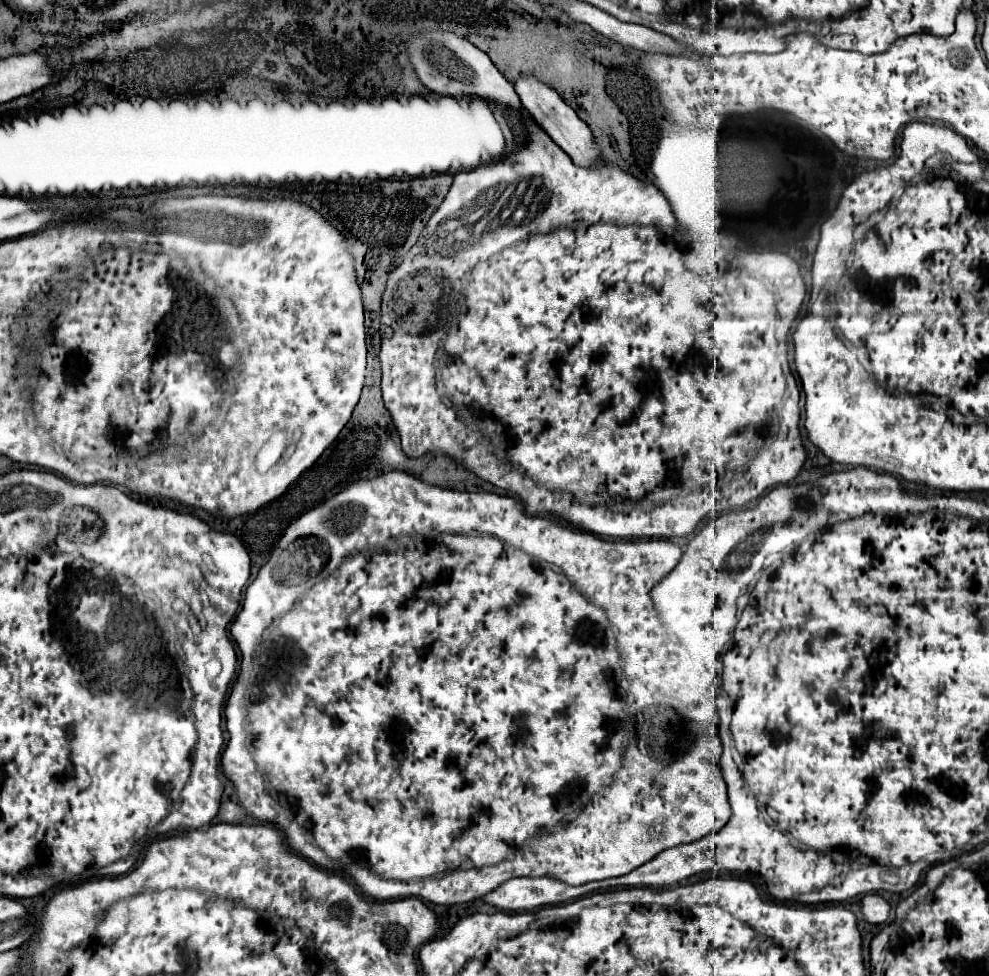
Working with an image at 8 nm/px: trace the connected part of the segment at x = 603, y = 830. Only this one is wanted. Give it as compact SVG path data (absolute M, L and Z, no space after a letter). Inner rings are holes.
M391 471L391 473L387 473L387 475L381 475L381 477L377 477L377 479L369 479L369 481L357 481L357 483L353 483L353 485L349 485L349 487L347 487L347 489L345 489L345 491L341 491L341 493L337 493L337 495L333 495L333 497L331 497L331 499L329 499L329 501L325 501L325 503L321 503L321 505L319 505L319 507L315 507L315 509L311 509L311 511L307 511L307 513L305 513L305 515L301 515L301 517L299 517L299 519L297 519L297 521L295 521L295 523L291 523L291 525L289 525L289 527L287 527L287 531L285 531L285 535L283 535L283 537L281 537L281 539L279 539L279 543L277 543L277 547L275 547L275 551L273 551L273 555L271 555L271 559L269 559L269 561L267 561L267 563L265 563L265 565L263 565L263 567L261 567L261 571L259 571L259 575L257 575L257 579L255 579L255 581L253 581L253 583L251 583L251 585L249 585L249 587L247 587L247 591L245 591L245 601L243 601L243 607L241 607L241 611L239 611L239 615L237 615L237 617L235 617L235 621L233 621L233 625L230 625L230 628L229 628L229 630L230 630L230 633L231 633L231 635L233 635L233 639L235 639L235 641L236 641L236 643L237 643L237 645L239 645L239 649L241 649L241 656L242 656L242 660L241 660L241 670L240 670L240 674L239 674L239 675L238 675L238 677L237 677L237 679L236 679L236 683L235 683L235 684L234 684L234 686L233 686L233 693L231 693L231 699L229 699L229 703L227 703L227 707L225 707L225 715L227 715L227 731L229 731L229 735L231 735L231 739L229 739L229 743L227 743L227 747L225 747L225 751L223 751L223 757L221 757L221 765L223 765L223 771L225 771L225 775L227 775L227 777L229 777L229 779L231 779L231 781L233 781L233 785L235 785L235 789L237 789L237 797L239 797L239 803L241 803L241 805L243 805L243 807L245 807L245 809L247 809L247 811L249 811L249 813L251 813L251 815L253 815L253 818L254 818L254 820L255 820L255 821L257 821L257 822L260 822L260 823L264 823L264 821L265 821L265 823L273 823L273 825L277 825L277 827L279 827L279 829L283 829L283 831L285 831L285 837L287 837L287 843L289 843L289 845L291 845L291 849L295 849L295 851L297 851L297 853L301 853L301 855L303 855L303 857L305 857L305 859L311 859L311 861L315 861L315 863L317 863L317 865L321 865L321 867L323 867L323 869L331 869L331 871L333 871L333 869L337 869L337 867L335 867L335 861L333 861L333 859L339 859L339 861L341 861L341 863L343 863L343 865L349 865L349 869L345 869L345 867L343 867L343 869L339 869L339 871L343 871L343 873L345 873L345 875L349 875L349 877L351 877L351 879L353 879L353 881L355 881L355 885L357 885L357 887L359 887L359 891L361 891L361 893L363 893L363 895L367 895L367 897L373 897L373 899L379 899L379 901L389 901L389 899L403 899L403 897L419 897L419 899L423 899L423 901L427 901L427 903L435 903L435 905L455 905L455 903L467 903L467 901L475 901L475 899L481 899L481 897L483 897L483 895L487 895L487 893L491 893L491 891L493 891L493 889L497 889L497 887L499 887L499 885L503 885L503 883L505 883L505 881L509 881L509 879L513 879L513 877L541 877L541 875L549 875L549 877L555 877L555 879L559 879L559 881L565 881L565 883L569 883L569 885L583 885L583 883L589 883L589 881L601 881L601 879L609 879L609 877L621 877L621 875L627 875L627 873L631 873L631 871L633 871L633 869L637 869L637 867L641 867L641 865L645 865L645 863L647 863L647 861L651 861L651 859L655 859L655 857L657 857L657 855L659 855L659 853L661 853L661 851L665 851L665 849L671 849L671 847L675 847L675 845L681 845L681 843L693 843L693 841L695 841L695 839L701 839L701 837L705 837L705 835L709 835L709 833L713 833L713 831L717 831L717 829L721 829L721 827L723 827L723 825L725 825L725 823L727 823L727 821L729 821L729 815L731 815L731 809L729 809L729 803L727 803L727 785L725 785L725 781L723 781L723 775L721 775L721 769L719 769L719 765L717 765L717 763L713 763L713 761L711 761L711 749L709 749L709 739L711 739L711 733L709 733L709 731L707 731L707 727L705 727L705 725L703 725L703 723L701 723L701 721L703 721L703 717L701 717L701 715L633 715L633 709L641 709L641 705L651 705L651 707L671 707L671 709L703 709L703 703L705 703L705 699L709 699L709 693L711 693L711 689L709 689L709 687L711 687L711 683L713 683L713 681L709 681L709 677L707 677L707 671L705 671L705 667L703 667L703 665L701 665L701 663L699 663L699 661L695 661L695 659L693 659L693 657L691 657L691 653L689 653L689 651L687 651L687 649L685 649L685 647L683 647L683 645L681 645L681 643L679 643L679 639L677 639L677 637L675 637L675 635L673 635L673 633L671 633L671 631L669 631L669 629L667 629L667 627L665 627L665 623L663 623L663 621L661 621L661 617L659 617L659 613L657 613L657 611L655 611L655 607L653 607L653 603L651 603L651 597L649 597L649 591L651 591L651 589L653 589L653 587L655 587L655 585L657 585L657 583L659 583L659 581L661 581L661 579L663 579L663 577L665 577L665 575L667 575L667 573L669 573L669 571L673 571L673 567L675 567L675 565L677 565L677 561L679 561L679 559L681 559L681 553L683 553L683 551L681 551L681 547L679 547L679 545L677 545L677 543L673 543L673 541L669 541L669 539L657 539L657 541L605 541L605 539L601 539L601 537L595 537L595 535L593 535L593 533L589 533L589 531L579 531L579 529L577 529L577 527L571 527L571 525L569 525L569 523L565 523L565 521L561 521L561 519L559 519L559 521L557 521L557 519L553 519L553 517L551 517L551 515L549 515L549 517L543 517L543 515L529 515L529 513L525 513L525 511L523 511L523 505L521 505L521 503L519 503L519 501L517 501L517 499L511 499L511 497L503 497L503 495L495 495L495 493L461 493L461 491L451 491L451 489L441 489L441 487L433 487L433 485L427 485L427 483L423 483L423 481L419 481L419 479L415 479L415 477L411 477L411 475L407 475L407 473L401 473L401 471ZM449 533L485 533L485 535L491 535L491 537L485 537L485 535L449 535ZM284 639L285 639L285 640L286 640L286 641L294 641L294 642L295 642L295 643L297 643L297 647L299 647L299 649L301 649L301 651L303 651L303 655L305 655L305 659L303 659L303 663L301 663L301 667L297 667L297 671L295 671L295 675L293 675L293 673L289 673L289 675L285 675L285 677L283 677L283 675L267 675L267 671L265 671L265 673L263 673L263 672L262 672L262 668L263 668L263 666L264 666L264 665L265 665L265 664L266 664L266 663L267 663L267 660L268 660L268 654L269 654L269 652L268 652L268 647L271 647L271 646L273 646L273 645L274 645L274 644L278 644L278 645L283 645L283 644L284 644ZM617 653L619 653L619 654L620 654L620 661L621 661L621 667L622 667L622 671L623 671L623 672L622 672L622 673L621 673L621 675L620 675L620 676L619 676L619 677L618 677L618 679L617 679L617 680L616 680L616 682L617 682L617 685L618 685L618 686L617 686L617 687L615 687L615 681L613 681L613 673L615 673L615 669L617 669L617 667L619 667L619 655L617 655ZM630 716L635 716L635 732L634 732L634 733L632 733L632 735L631 735L631 729L630 729L630 728L629 728L629 727L628 727L628 725L627 725L627 724L626 724L626 723L625 723L625 722L627 722L627 721L628 721L628 720L629 720L629 717L630 717ZM607 717L625 717L625 719L623 719L623 728L624 728L624 730L625 730L625 732L626 732L626 736L625 736L625 738L624 738L624 741L623 741L623 747L624 747L624 755L623 755L623 759L621 759L621 767L620 767L620 769L619 769L619 771L617 771L617 773L615 773L615 775L613 775L613 781L601 781L601 785L599 785L599 789L593 789L593 791L597 791L597 793L591 793L591 791L589 791L589 789L591 789L591 787L589 787L589 785L587 785L587 779L585 779L585 777L589 777L589 775L591 775L591 773L595 773L595 771L597 771L597 766L598 766L598 765L599 765L599 763L598 763L598 762L599 762L599 761L597 761L597 759L599 759L599 757L601 757L601 739L605 739L605 731L607 731L607 723L605 723L605 719L607 719ZM579 759L588 759L588 761L587 761L587 769L583 769L583 767L579 767ZM283 797L289 797L289 801L293 801L293 797L297 797L297 799L299 799L299 817L301 817L301 821L305 821L305 823L307 823L307 825L309 825L309 829L311 829L311 833L313 833L313 839L315 839L315 843L317 843L317 845L319 845L319 847L317 847L317 845L313 845L313 839L311 839L311 837L309 837L309 833L307 833L307 831L305 831L305 829L303 829L303 827L301 827L301 825L299 825L299 823L297 823L297 821L295 821L295 817L293 817L293 813L291 813L291 811L293 811L293 807L291 807L291 809L283 809L283 807L281 807L281 805L279 805L279 803L281 803L281 801L283 801ZM545 833L549 833L549 837L541 837L541 841L529 841L529 839L533 839L533 837L539 837L539 835L545 835Z

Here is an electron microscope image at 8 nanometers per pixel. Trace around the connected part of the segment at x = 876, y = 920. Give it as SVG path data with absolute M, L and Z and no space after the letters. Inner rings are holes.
M865 895L863 901L861 901L861 911L865 915L865 919L873 925L879 925L879 923L885 923L887 917L889 917L889 911L891 911L891 905L885 897L881 895Z

